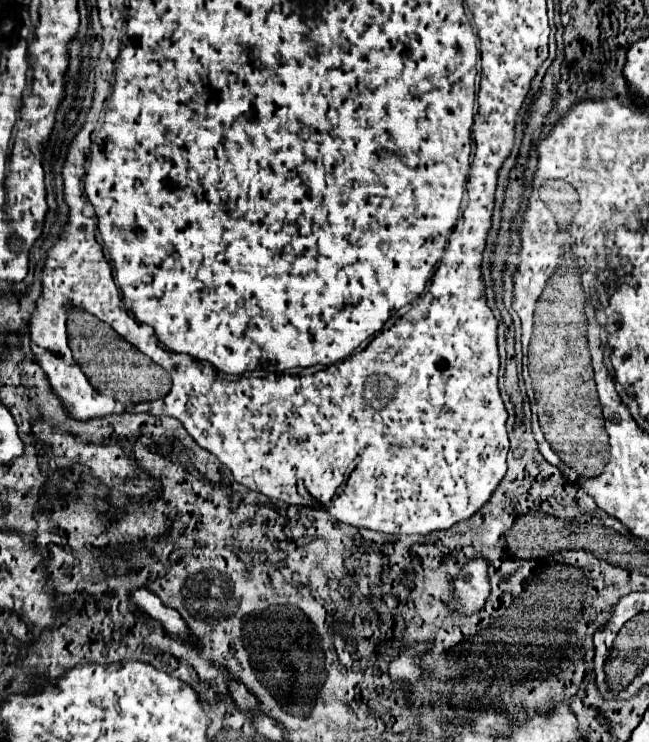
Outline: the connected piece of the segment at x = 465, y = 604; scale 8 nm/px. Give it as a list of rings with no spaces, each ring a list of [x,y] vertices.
[[[482,557],[466,563],[458,579],[454,581],[454,591],[460,597],[456,609],[460,609],[462,613],[474,613],[476,609],[484,607],[484,601],[490,593],[490,583],[486,575],[486,561]]]

